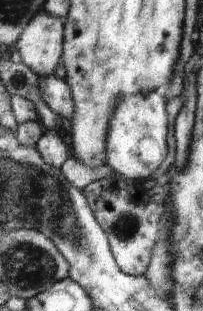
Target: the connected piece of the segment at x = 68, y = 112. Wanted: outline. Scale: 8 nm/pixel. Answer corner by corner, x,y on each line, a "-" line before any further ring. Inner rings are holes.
55,75
42,78
42,91
45,102
69,123
76,115
77,105
72,86
67,79

